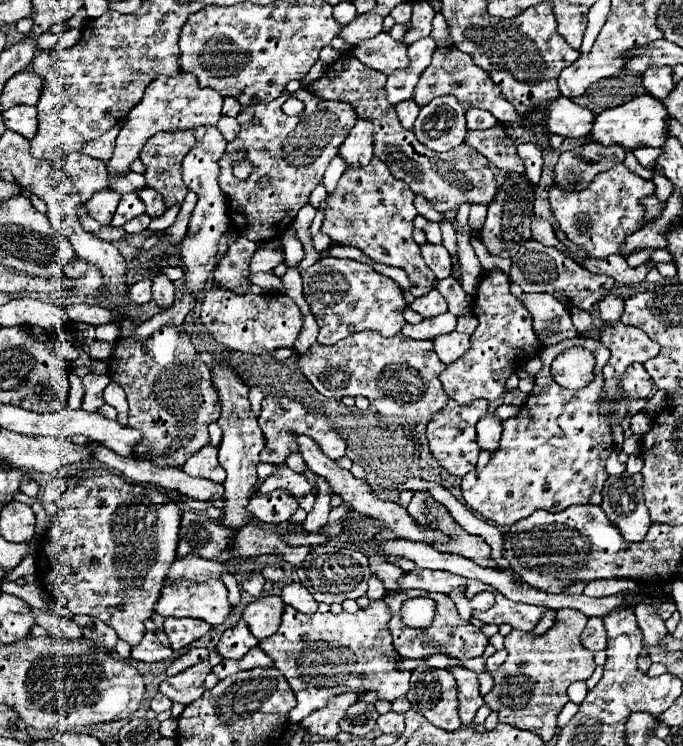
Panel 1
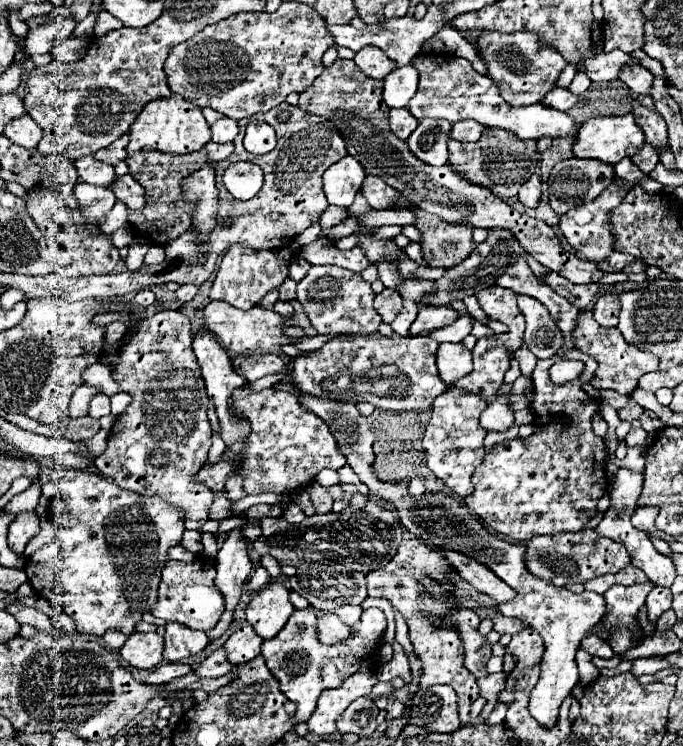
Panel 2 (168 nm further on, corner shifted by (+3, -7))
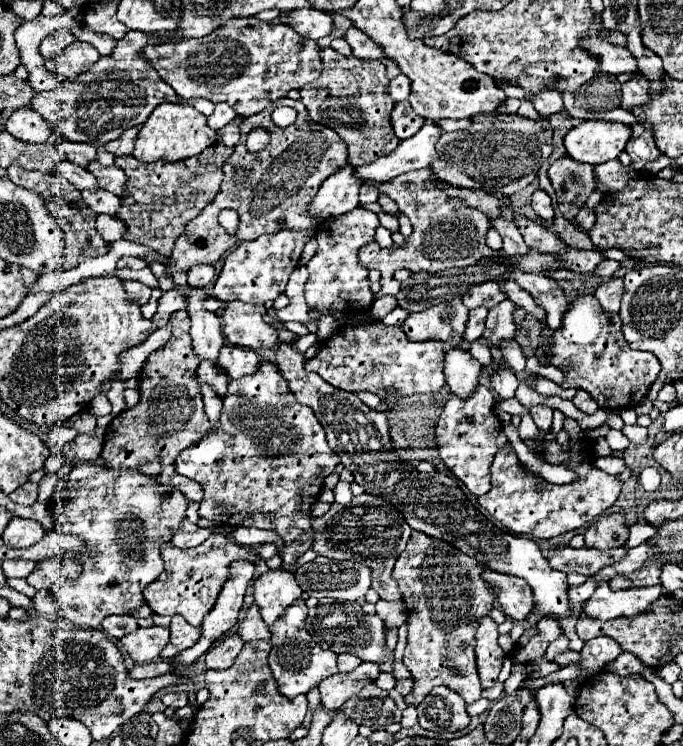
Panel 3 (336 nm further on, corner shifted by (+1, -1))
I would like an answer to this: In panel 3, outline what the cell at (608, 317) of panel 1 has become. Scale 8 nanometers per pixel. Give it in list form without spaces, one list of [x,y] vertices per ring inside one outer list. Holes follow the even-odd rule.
[[[611,279],[609,283],[603,283],[601,287],[597,287],[597,291],[595,291],[595,299],[601,303],[605,313],[619,313],[621,295],[623,295],[621,279]]]

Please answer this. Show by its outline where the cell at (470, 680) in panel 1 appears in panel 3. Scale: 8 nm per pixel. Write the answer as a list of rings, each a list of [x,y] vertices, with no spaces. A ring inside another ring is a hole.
[[[419,531],[411,533],[405,551],[393,567],[393,579],[399,585],[407,605],[407,649],[403,663],[415,681],[413,691],[405,697],[417,705],[435,685],[457,689],[465,703],[481,697],[481,681],[475,667],[475,629],[477,621],[493,609],[493,589],[481,581],[483,565],[465,553],[459,553],[447,541],[435,541]]]

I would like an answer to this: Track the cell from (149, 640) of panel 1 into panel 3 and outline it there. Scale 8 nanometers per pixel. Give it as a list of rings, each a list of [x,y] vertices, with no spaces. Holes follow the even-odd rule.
[[[153,625],[149,629],[137,629],[125,635],[121,639],[121,645],[133,661],[147,663],[149,659],[159,659],[167,641],[169,641],[169,629]]]

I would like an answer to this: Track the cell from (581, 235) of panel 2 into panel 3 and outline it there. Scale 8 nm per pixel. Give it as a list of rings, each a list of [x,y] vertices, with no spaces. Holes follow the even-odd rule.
[[[581,207],[573,221],[575,221],[575,225],[581,227],[583,231],[589,231],[589,229],[595,225],[595,211],[591,211],[591,209],[587,209],[587,207]]]

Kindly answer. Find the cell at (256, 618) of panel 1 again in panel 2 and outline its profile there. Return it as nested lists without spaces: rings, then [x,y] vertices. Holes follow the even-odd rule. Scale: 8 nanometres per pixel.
[[[277,581],[259,589],[247,605],[247,621],[263,637],[275,637],[295,607],[289,601],[289,589]]]

